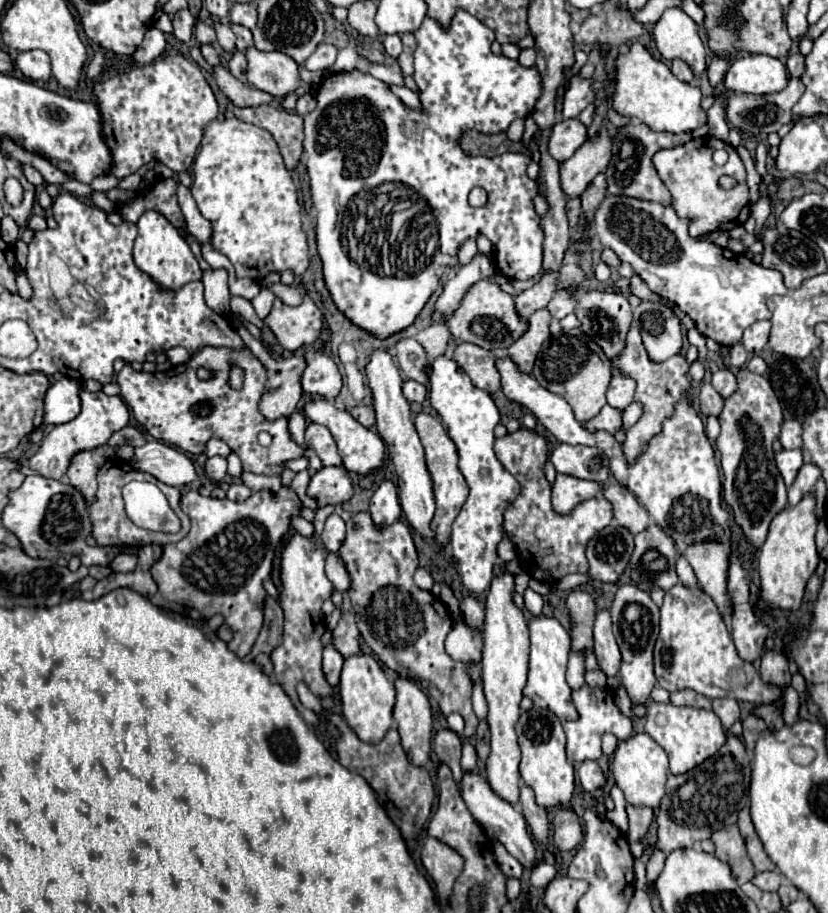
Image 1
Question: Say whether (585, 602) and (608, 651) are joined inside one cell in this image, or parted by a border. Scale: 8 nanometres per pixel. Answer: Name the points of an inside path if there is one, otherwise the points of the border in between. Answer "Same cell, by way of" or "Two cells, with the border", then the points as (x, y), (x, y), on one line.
Two cells, with the border (598, 669), (599, 664), (597, 663), (597, 658), (594, 654), (593, 627), (596, 614), (599, 612)

